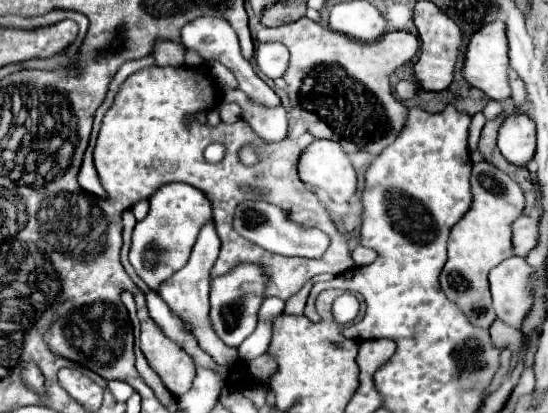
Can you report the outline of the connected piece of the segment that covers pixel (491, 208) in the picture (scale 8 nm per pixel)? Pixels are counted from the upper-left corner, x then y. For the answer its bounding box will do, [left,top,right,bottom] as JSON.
[441,162,525,328]

